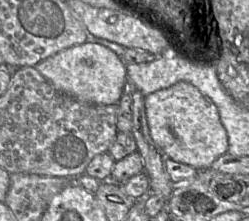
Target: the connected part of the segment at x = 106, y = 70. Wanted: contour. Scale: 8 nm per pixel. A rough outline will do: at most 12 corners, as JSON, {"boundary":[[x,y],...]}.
{"boundary":[[87,41],[35,68],[57,91],[88,104],[117,104],[124,61]]}

